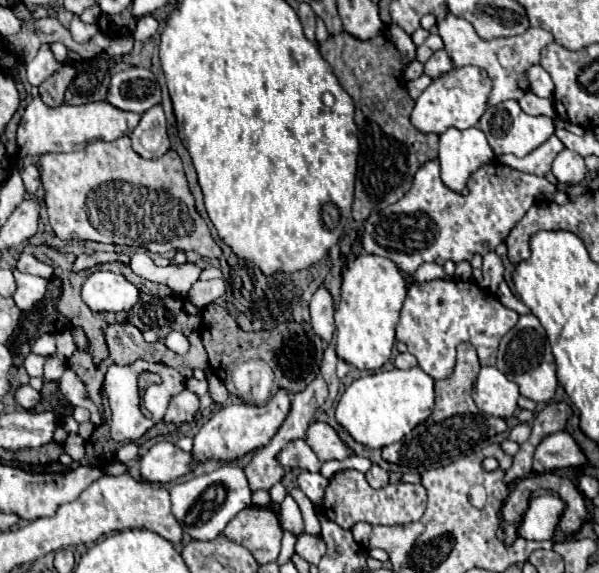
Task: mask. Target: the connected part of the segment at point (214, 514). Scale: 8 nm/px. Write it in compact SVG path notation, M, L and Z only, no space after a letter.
M223 463L211 473L193 477L185 483L175 483L169 489L173 515L181 529L197 541L211 541L223 533L225 525L243 509L251 507L251 491L247 485L245 471L237 463Z

